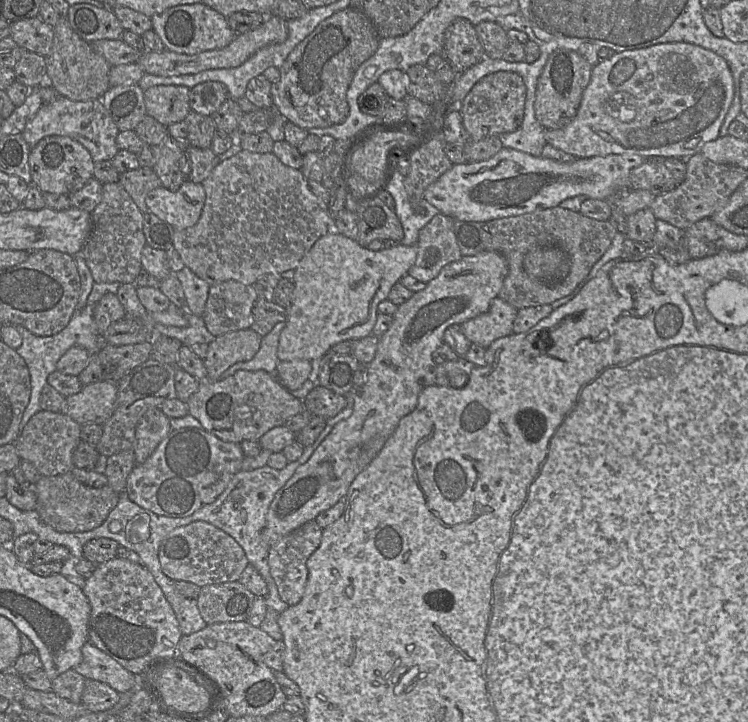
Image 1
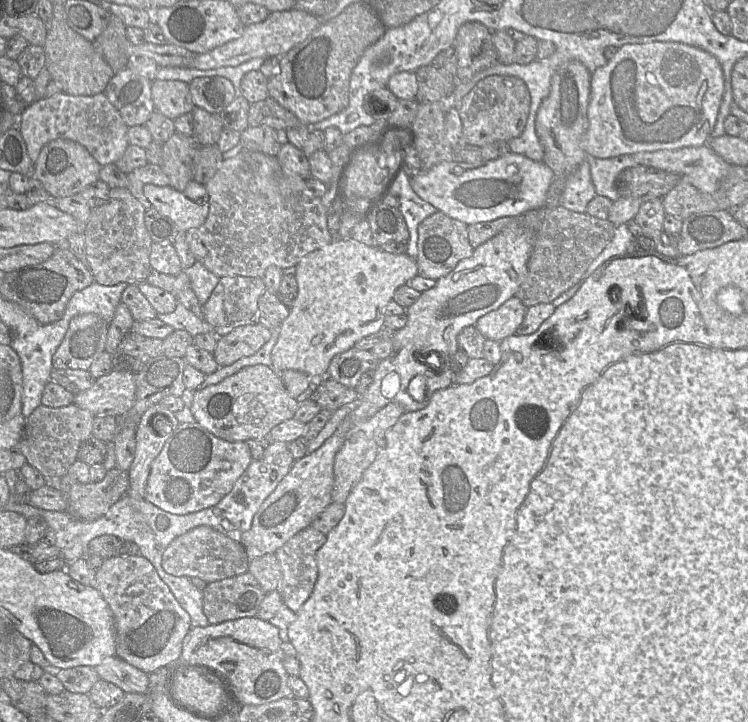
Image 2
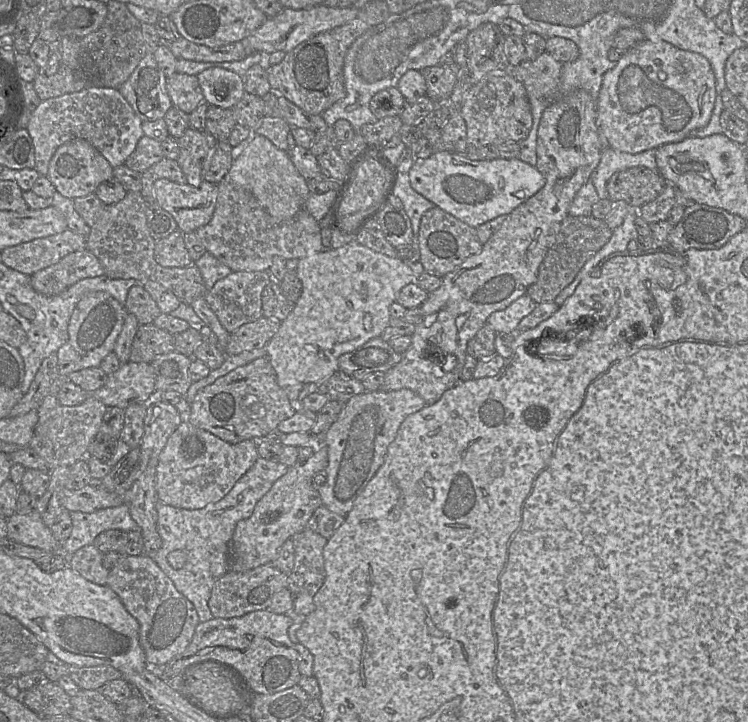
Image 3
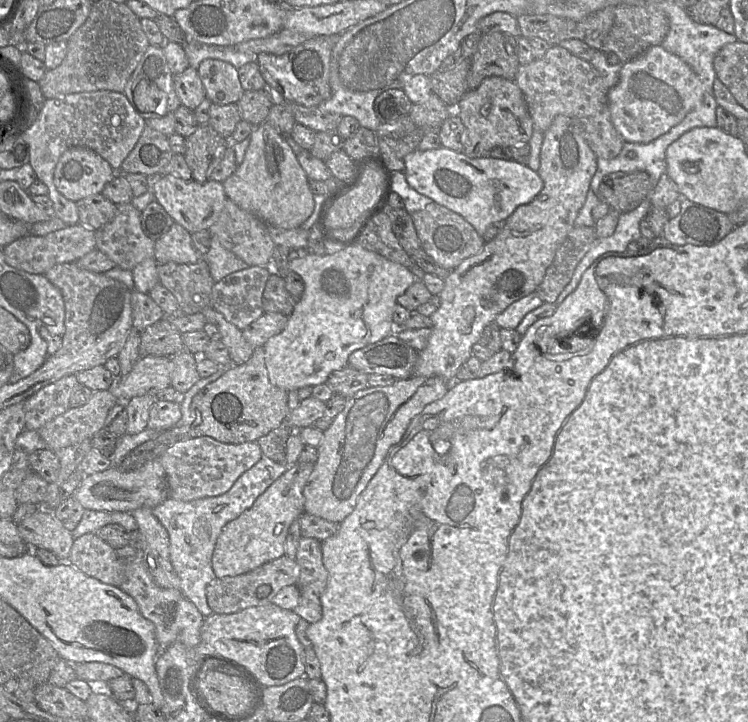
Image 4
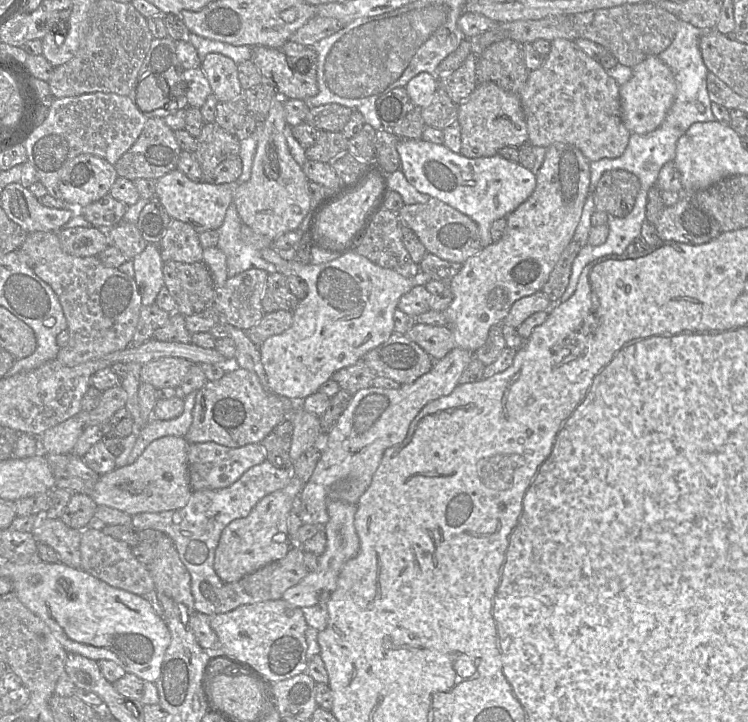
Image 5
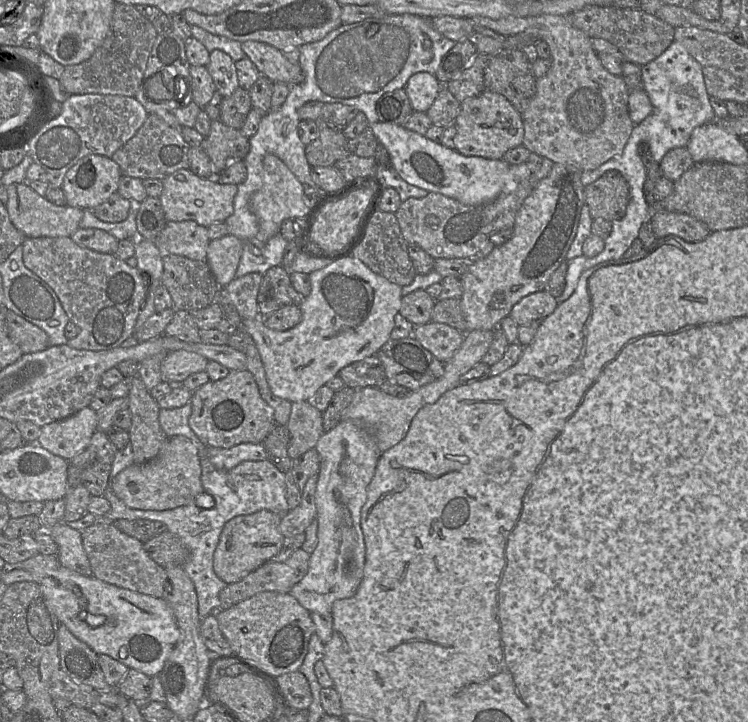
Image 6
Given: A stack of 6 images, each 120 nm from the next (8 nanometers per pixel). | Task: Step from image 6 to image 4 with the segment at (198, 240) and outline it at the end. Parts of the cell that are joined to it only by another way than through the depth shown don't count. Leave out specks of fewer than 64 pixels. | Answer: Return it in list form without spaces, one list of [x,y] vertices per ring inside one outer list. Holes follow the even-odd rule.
[[[176,222],[155,241],[154,259],[158,264],[194,264],[203,257],[193,246],[191,233]]]

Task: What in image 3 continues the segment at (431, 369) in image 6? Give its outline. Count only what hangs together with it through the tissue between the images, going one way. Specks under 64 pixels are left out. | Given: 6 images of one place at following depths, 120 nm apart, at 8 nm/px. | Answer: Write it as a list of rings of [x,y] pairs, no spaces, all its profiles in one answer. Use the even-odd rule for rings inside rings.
[[[376,337],[338,359],[339,371],[362,380],[374,372],[386,372],[396,365],[402,354],[395,352],[387,341]]]

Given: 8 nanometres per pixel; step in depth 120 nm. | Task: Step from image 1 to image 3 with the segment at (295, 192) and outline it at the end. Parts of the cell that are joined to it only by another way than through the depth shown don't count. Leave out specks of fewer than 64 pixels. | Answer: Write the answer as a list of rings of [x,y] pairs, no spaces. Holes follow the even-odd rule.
[[[224,180],[217,184],[218,197],[212,219],[196,235],[206,250],[233,272],[268,271],[275,256],[286,260],[318,253],[324,249],[321,228],[305,209],[290,219],[271,216],[249,192]]]

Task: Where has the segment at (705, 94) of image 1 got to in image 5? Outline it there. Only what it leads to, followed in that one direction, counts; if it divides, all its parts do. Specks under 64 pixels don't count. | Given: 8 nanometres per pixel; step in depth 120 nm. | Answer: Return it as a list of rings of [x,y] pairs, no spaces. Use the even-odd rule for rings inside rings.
[[[650,56],[632,69],[630,80],[619,88],[621,118],[631,133],[644,135],[662,124],[674,101],[677,86],[672,71],[658,56]]]

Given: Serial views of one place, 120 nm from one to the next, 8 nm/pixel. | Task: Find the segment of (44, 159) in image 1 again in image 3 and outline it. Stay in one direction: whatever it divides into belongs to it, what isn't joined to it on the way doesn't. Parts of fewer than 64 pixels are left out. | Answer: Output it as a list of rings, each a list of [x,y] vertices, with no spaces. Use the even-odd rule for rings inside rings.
[[[72,139],[61,145],[52,156],[46,176],[55,190],[70,199],[94,193],[104,181],[113,177],[113,167],[102,154],[84,139]]]

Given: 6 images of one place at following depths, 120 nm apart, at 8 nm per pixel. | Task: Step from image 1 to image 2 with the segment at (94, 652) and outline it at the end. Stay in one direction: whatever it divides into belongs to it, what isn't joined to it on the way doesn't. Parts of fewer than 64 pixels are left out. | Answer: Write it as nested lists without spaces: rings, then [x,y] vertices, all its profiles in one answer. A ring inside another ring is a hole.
[[[115,656],[105,658],[95,667],[100,679],[118,686],[125,693],[147,693],[149,674]]]

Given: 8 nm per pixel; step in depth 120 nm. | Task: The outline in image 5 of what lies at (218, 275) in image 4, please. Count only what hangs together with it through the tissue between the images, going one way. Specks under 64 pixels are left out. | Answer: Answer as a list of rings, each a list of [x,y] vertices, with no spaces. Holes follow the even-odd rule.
[[[232,201],[227,209],[224,222],[218,228],[219,239],[217,243],[217,247],[226,256],[228,278],[252,268],[265,270],[269,274],[278,272],[278,268],[274,264],[262,257],[261,250],[246,244],[241,239],[242,224]]]

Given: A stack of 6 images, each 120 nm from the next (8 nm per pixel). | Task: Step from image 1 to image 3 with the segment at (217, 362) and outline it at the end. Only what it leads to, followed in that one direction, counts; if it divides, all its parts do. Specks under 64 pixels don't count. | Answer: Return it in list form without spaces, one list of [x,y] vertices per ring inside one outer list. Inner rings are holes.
[[[261,317],[260,319],[242,325],[230,334],[224,349],[227,356],[238,355],[244,351],[251,351],[265,347],[278,332],[280,320]]]

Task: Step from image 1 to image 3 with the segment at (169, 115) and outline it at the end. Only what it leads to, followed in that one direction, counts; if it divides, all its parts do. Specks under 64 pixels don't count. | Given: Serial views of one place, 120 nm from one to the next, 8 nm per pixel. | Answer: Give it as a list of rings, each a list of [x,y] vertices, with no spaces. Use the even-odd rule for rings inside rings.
[[[176,72],[167,77],[166,87],[173,106],[187,114],[205,101],[199,80],[195,75]]]

